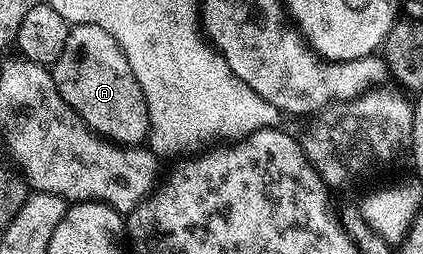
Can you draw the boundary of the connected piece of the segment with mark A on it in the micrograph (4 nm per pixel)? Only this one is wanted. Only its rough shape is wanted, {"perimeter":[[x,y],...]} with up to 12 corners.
{"perimeter":[[94,24],[70,27],[51,66],[67,106],[98,136],[149,135],[143,90]]}

